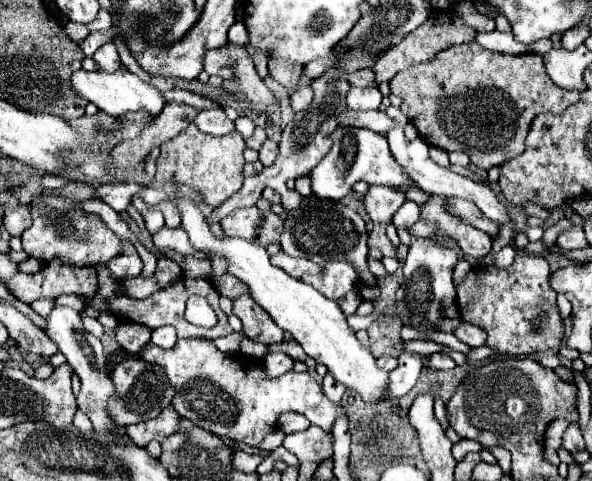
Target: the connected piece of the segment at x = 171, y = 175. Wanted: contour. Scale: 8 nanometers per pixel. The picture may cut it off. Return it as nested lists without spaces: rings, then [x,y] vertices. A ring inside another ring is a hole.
[[[193,123],[187,125],[185,131],[181,131],[177,137],[165,141],[161,145],[161,155],[157,159],[157,181],[171,181],[171,183],[185,183],[193,189],[197,189],[205,203],[211,207],[223,205],[229,197],[233,197],[241,185],[243,185],[243,137],[233,131],[223,137],[213,137],[201,133]]]

